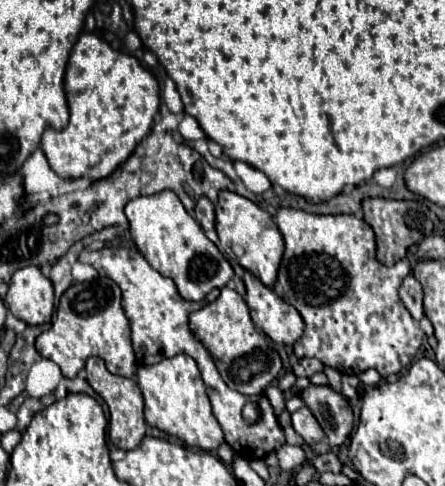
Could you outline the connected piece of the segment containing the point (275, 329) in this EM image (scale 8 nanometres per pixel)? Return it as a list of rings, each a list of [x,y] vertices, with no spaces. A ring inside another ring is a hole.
[[[250,271],[244,273],[246,303],[250,307],[250,317],[258,329],[262,329],[274,343],[292,345],[304,331],[304,321],[300,313],[266,287]]]

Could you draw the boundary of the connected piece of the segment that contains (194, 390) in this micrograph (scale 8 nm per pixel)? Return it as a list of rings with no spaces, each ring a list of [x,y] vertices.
[[[176,355],[170,359],[162,359],[156,365],[140,367],[136,377],[138,377],[138,387],[144,395],[146,423],[166,431],[168,435],[182,439],[190,447],[198,447],[204,451],[218,449],[218,445],[224,441],[224,435],[212,413],[204,381],[192,357]]]

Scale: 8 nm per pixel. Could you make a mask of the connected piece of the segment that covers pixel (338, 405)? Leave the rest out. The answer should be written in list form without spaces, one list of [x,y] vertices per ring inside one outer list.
[[[318,385],[306,387],[304,391],[300,391],[300,397],[328,435],[330,445],[336,447],[344,443],[354,423],[354,415],[346,397],[342,393],[336,393],[332,387]]]

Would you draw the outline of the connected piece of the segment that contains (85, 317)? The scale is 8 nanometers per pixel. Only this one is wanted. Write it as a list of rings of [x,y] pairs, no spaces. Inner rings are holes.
[[[98,277],[86,283],[74,283],[62,297],[52,327],[38,335],[36,349],[42,357],[52,359],[64,377],[76,377],[88,357],[102,357],[112,375],[132,377],[136,373],[136,357],[130,341],[130,321],[122,307],[120,287],[108,279]]]

